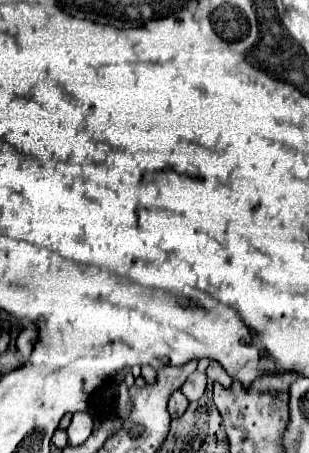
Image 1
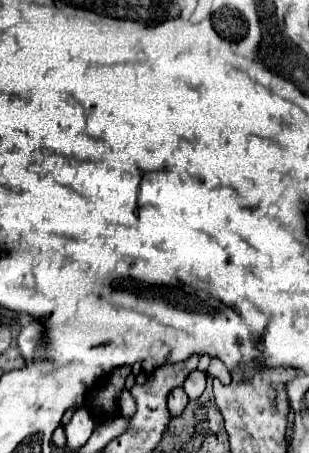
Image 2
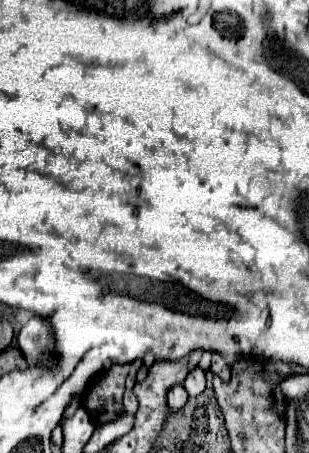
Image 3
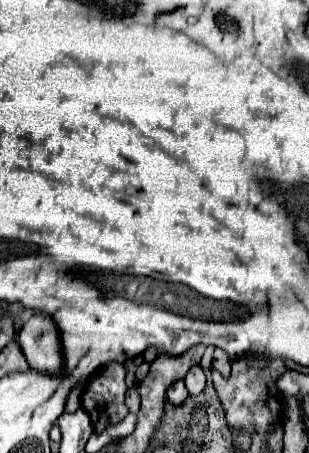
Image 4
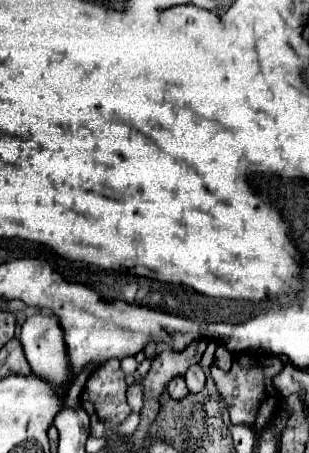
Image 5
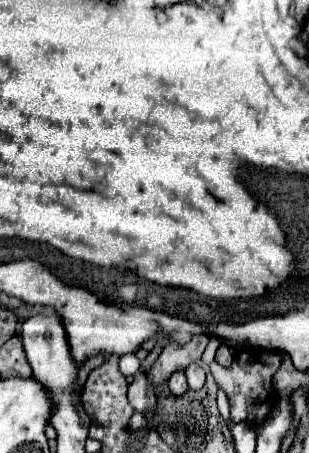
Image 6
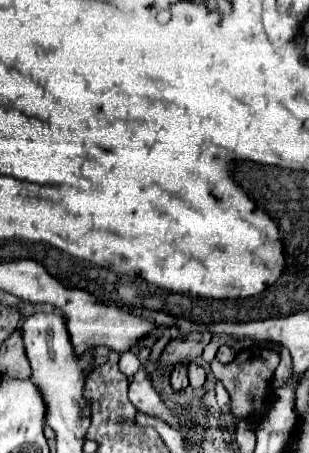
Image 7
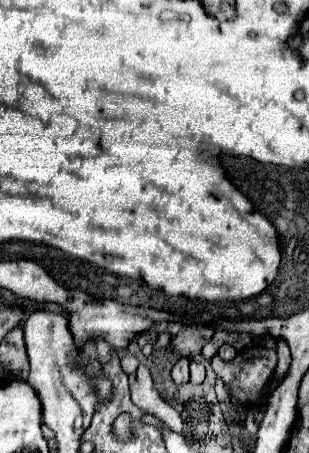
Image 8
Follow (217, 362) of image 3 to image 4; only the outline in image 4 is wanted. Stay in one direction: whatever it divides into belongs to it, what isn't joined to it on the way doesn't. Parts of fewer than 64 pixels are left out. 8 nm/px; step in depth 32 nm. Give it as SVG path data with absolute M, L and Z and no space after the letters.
M220 348L214 350L214 362L212 362L212 368L216 368L220 374L228 376L228 372L230 372L230 358L228 358L228 354L226 354L224 350L220 350Z

